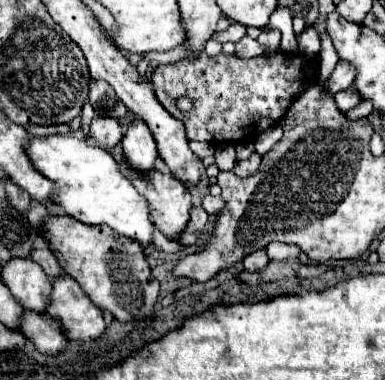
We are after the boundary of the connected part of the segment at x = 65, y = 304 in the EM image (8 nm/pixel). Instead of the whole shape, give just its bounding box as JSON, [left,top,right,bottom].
[45,276,105,340]

